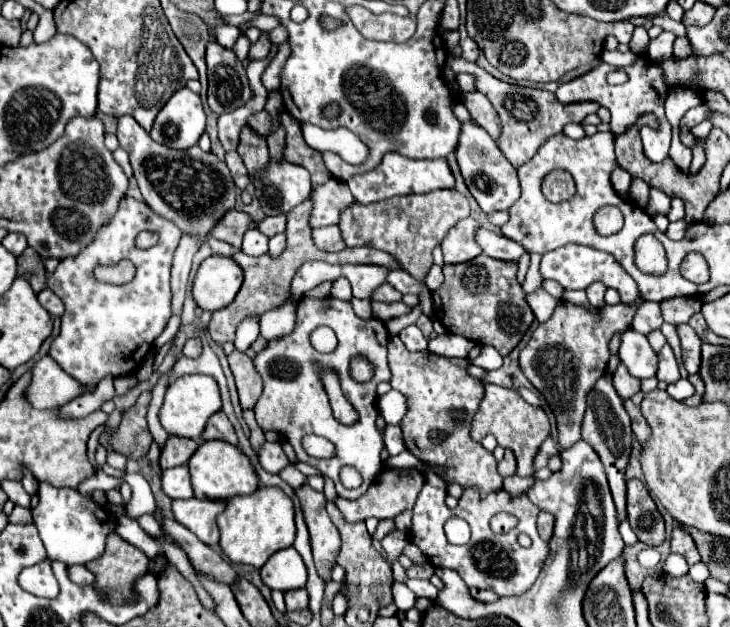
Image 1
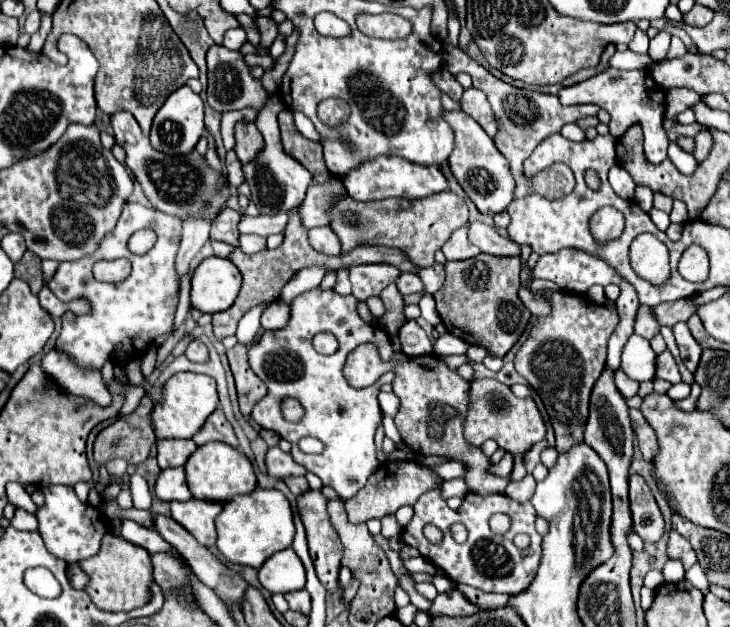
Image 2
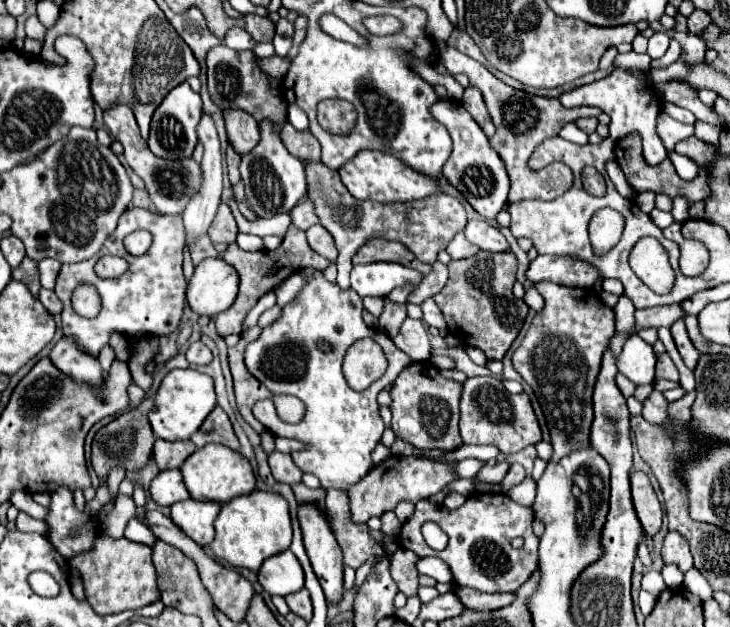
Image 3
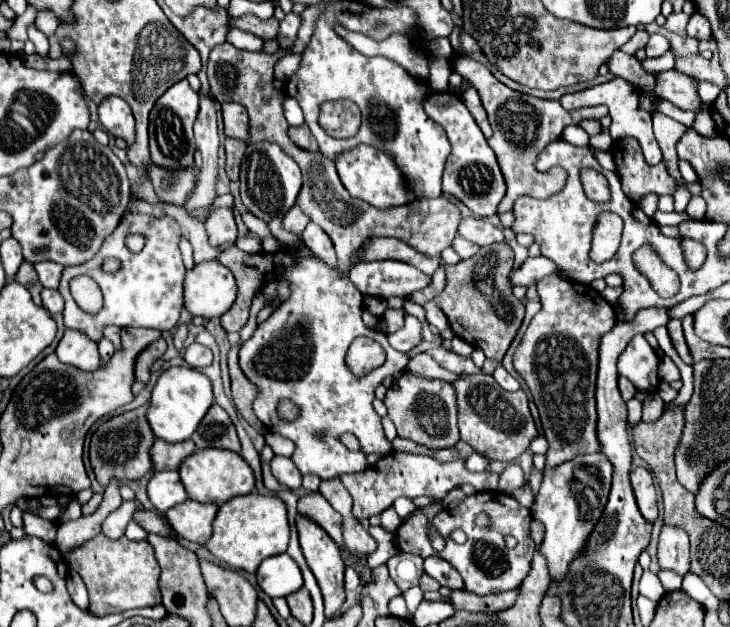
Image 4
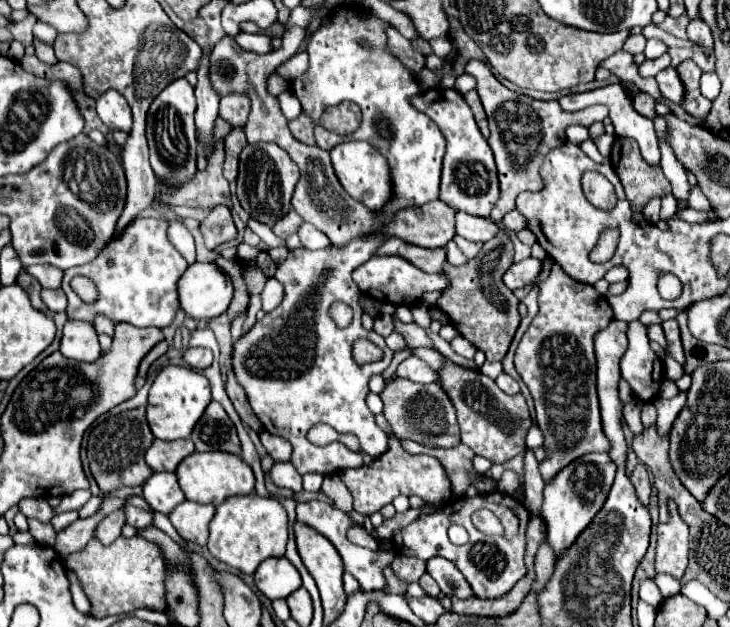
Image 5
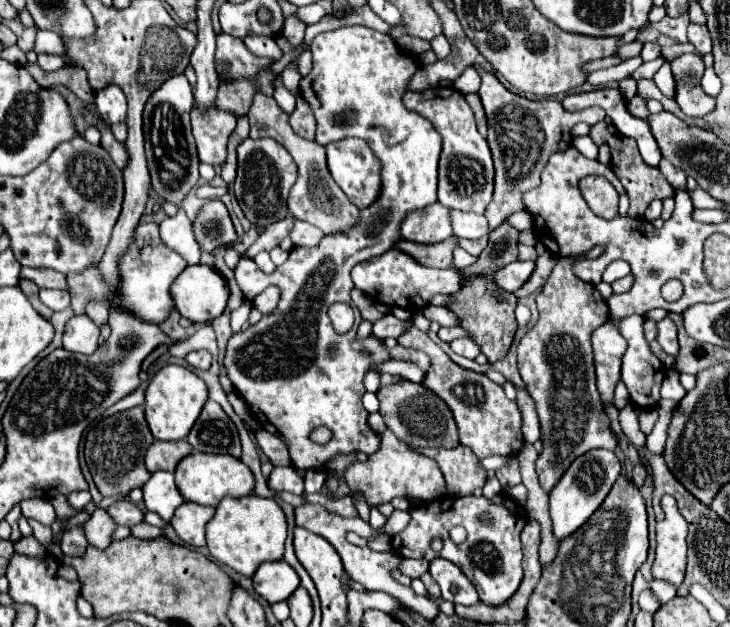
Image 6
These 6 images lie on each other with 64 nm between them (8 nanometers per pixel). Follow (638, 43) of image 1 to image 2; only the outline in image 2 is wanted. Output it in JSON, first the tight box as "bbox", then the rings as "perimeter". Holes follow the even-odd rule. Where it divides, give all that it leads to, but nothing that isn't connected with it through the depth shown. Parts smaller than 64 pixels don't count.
{"bbox":[633,29,650,54],"perimeter":[[[637,29],[633,38],[633,51],[640,54],[647,53],[649,41],[650,39],[647,34],[644,31]]]}

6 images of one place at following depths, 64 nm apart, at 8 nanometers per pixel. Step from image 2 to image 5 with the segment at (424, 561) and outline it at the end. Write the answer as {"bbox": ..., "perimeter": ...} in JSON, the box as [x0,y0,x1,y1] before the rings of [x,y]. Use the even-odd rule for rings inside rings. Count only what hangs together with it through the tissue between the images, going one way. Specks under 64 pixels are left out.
{"bbox":[426,558,474,600],"perimeter":[[[432,558],[426,564],[428,564],[428,574],[438,582],[444,596],[460,598],[460,600],[474,598],[474,592],[472,592],[468,580],[460,574],[456,564],[452,564],[444,558]]]}

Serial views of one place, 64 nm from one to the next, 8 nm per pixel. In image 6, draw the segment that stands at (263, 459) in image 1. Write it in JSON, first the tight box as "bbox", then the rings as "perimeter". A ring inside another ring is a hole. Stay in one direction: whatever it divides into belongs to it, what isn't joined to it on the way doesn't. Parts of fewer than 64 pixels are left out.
{"bbox":[268,466,304,494],"perimeter":[[[274,466],[268,486],[274,492],[292,492],[292,494],[302,494],[304,492],[304,480],[294,472],[292,466]]]}

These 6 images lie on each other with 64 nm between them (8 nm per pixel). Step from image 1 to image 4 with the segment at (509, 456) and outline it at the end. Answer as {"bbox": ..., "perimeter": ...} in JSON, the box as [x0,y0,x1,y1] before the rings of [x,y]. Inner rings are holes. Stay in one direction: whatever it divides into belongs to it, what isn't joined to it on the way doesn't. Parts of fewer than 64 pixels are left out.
{"bbox":[340,452,498,518],"perimeter":[[[390,452],[390,454],[382,456],[376,464],[368,466],[364,472],[342,474],[340,480],[346,486],[346,490],[350,492],[350,496],[354,498],[352,512],[356,518],[370,518],[374,514],[380,514],[382,510],[390,508],[398,496],[406,496],[406,498],[428,496],[434,500],[444,500],[452,488],[456,488],[464,482],[472,484],[478,492],[496,490],[496,486],[498,486],[498,474],[492,474],[492,472],[476,474],[476,472],[466,470],[464,464],[442,464],[434,458],[414,456],[414,454],[406,454],[406,452]]]}

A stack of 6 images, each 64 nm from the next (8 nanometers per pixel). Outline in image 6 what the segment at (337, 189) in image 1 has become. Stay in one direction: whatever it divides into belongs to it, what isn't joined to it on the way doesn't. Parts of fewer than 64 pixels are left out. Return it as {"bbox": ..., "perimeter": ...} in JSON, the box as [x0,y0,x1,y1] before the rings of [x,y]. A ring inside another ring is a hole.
{"bbox":[244,216,294,258],"perimeter":[[[288,216],[288,218],[280,220],[278,224],[268,226],[268,228],[258,236],[258,240],[244,252],[244,258],[254,258],[254,256],[256,256],[260,250],[264,250],[264,248],[276,248],[276,246],[280,244],[280,240],[288,236],[288,228],[292,228],[292,220],[294,220],[294,218]]]}

